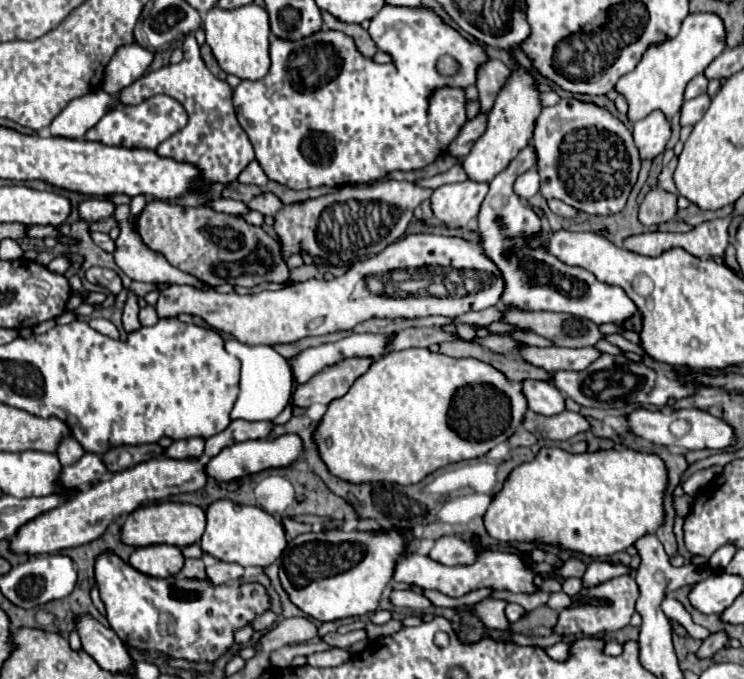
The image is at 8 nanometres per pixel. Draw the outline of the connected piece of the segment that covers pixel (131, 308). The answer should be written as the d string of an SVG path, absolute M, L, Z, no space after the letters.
M127 290L127 302L125 302L125 308L123 308L123 326L127 332L133 332L135 328L139 328L139 320L137 320L137 314L139 314L139 304L137 304L139 296L131 290Z

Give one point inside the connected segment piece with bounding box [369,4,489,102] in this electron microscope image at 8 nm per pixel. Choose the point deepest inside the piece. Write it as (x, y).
(415, 38)

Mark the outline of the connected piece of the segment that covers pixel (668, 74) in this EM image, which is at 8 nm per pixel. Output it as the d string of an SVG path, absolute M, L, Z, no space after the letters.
M689 14L683 20L681 32L663 42L661 46L651 46L641 62L635 66L633 72L625 74L617 84L615 90L627 100L629 110L627 118L629 122L637 122L645 116L649 116L653 110L661 110L667 120L671 120L681 104L683 104L683 90L687 82L701 74L715 56L719 56L725 50L725 26L719 16L715 14Z

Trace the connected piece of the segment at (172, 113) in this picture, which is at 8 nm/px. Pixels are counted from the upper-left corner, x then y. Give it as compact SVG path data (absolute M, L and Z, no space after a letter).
M151 96L143 100L137 106L127 106L117 102L115 108L111 108L91 130L87 130L85 140L101 142L107 146L123 146L123 148L145 148L145 150L155 150L167 136L175 134L187 124L187 112L185 108L177 102L171 100L169 96Z

